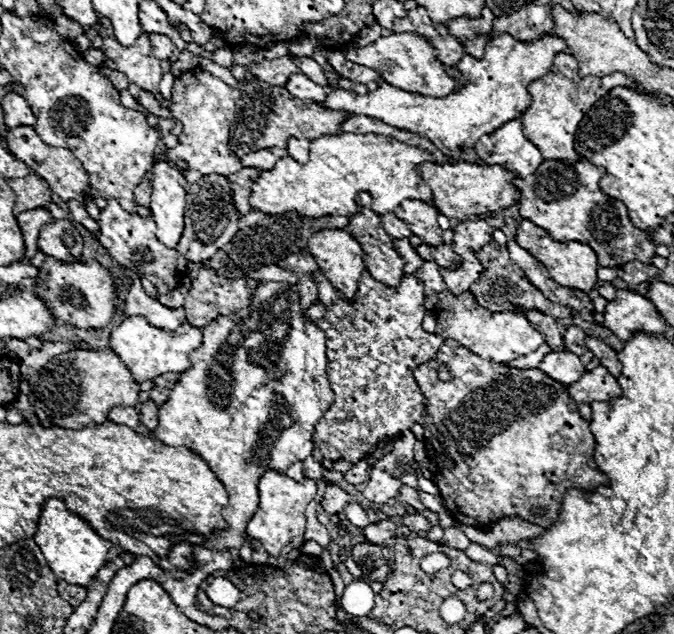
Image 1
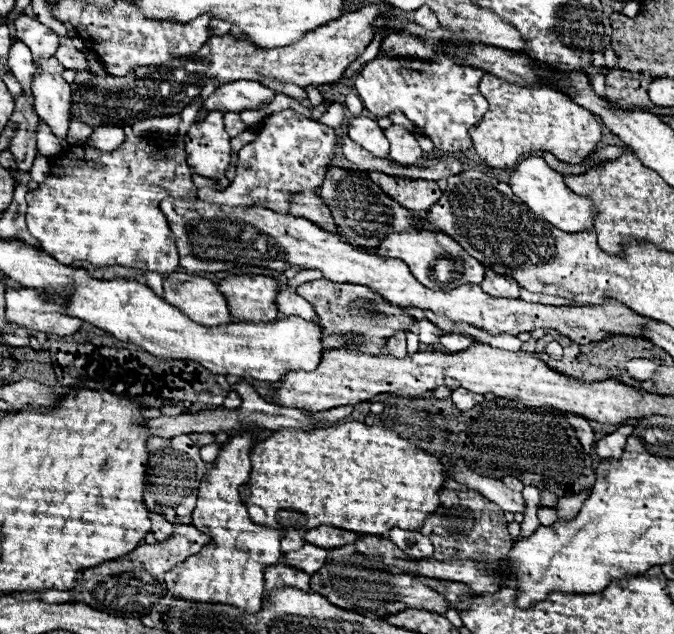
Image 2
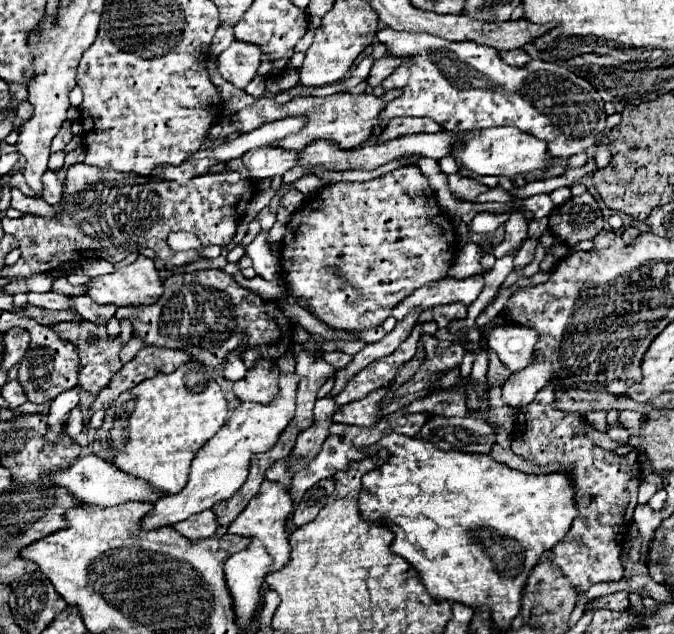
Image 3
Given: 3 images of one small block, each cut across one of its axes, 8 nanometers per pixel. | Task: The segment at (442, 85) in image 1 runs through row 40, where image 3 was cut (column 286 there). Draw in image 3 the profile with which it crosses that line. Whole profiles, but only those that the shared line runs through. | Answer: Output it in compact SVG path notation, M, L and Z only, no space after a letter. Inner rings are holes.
M286 374L280 376L280 392L278 396L268 404L250 404L242 402L226 420L226 424L216 432L212 440L206 442L206 446L196 454L190 470L190 480L186 488L174 496L164 496L154 504L154 512L144 518L144 528L162 528L162 526L174 526L180 520L190 518L192 514L204 512L212 508L218 502L230 500L246 482L248 468L252 454L268 452L284 432L284 428L294 418L296 410L296 388L298 388L300 376Z

